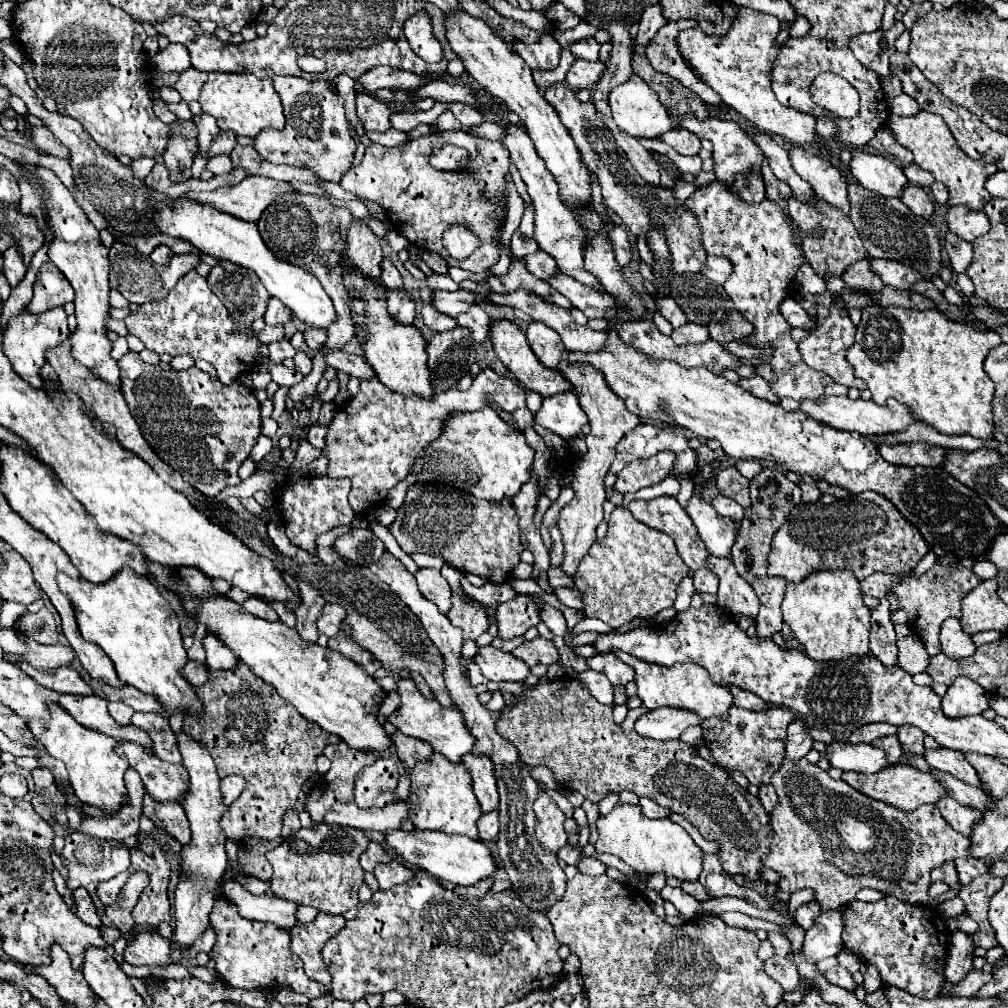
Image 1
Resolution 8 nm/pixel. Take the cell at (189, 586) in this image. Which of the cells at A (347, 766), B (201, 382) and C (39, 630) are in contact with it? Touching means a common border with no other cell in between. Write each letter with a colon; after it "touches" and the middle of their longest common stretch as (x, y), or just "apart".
A: touches (355, 749)
B: apart
C: apart

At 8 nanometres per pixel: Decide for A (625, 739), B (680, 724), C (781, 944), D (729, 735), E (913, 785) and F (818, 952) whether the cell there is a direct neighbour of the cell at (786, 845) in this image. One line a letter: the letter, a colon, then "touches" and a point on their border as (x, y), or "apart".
A: touches (771, 840)
B: apart
C: apart
D: touches (776, 771)
E: touches (882, 800)
F: touches (831, 910)

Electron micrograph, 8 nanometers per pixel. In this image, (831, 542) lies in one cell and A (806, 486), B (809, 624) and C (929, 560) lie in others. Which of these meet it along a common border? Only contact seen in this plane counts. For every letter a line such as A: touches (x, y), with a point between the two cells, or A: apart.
A: touches (810, 503)
B: touches (826, 569)
C: touches (921, 559)

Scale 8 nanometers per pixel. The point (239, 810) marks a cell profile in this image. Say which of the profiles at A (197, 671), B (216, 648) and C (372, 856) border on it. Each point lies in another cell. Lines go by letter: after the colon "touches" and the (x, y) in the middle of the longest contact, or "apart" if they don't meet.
A: touches (206, 681)
B: touches (225, 669)
C: apart

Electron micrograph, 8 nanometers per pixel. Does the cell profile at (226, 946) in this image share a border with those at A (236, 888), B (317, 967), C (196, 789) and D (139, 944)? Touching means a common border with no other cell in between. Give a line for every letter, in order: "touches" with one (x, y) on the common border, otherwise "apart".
A: touches (252, 919)
B: touches (303, 964)
C: touches (210, 913)
D: apart

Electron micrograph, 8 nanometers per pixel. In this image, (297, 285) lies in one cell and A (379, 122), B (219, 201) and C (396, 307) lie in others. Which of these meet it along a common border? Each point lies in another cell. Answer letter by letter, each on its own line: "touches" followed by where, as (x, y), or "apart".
A: apart
B: touches (218, 209)
C: apart

